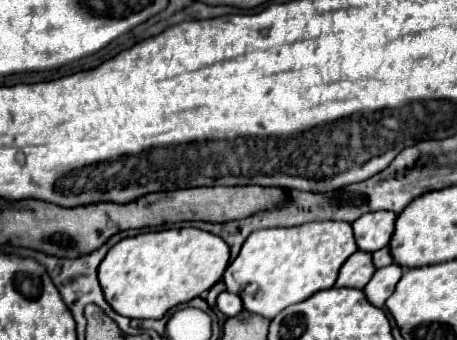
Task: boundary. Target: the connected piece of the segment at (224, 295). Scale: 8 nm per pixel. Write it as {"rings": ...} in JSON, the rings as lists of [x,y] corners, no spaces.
{"rings":[[[221,292],[219,298],[217,298],[217,308],[219,308],[225,316],[235,316],[235,314],[239,314],[239,312],[243,310],[243,304],[241,304],[241,300],[239,300],[235,294],[231,294],[231,292]]]}

